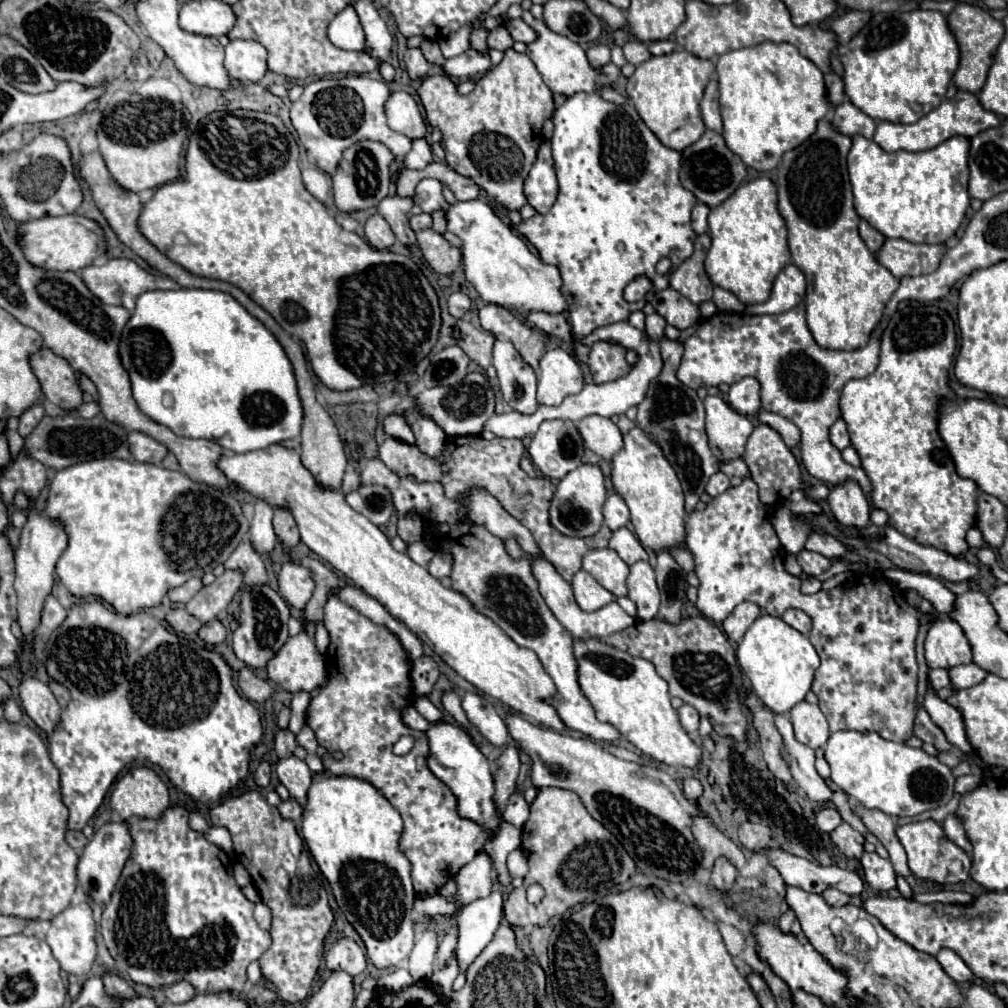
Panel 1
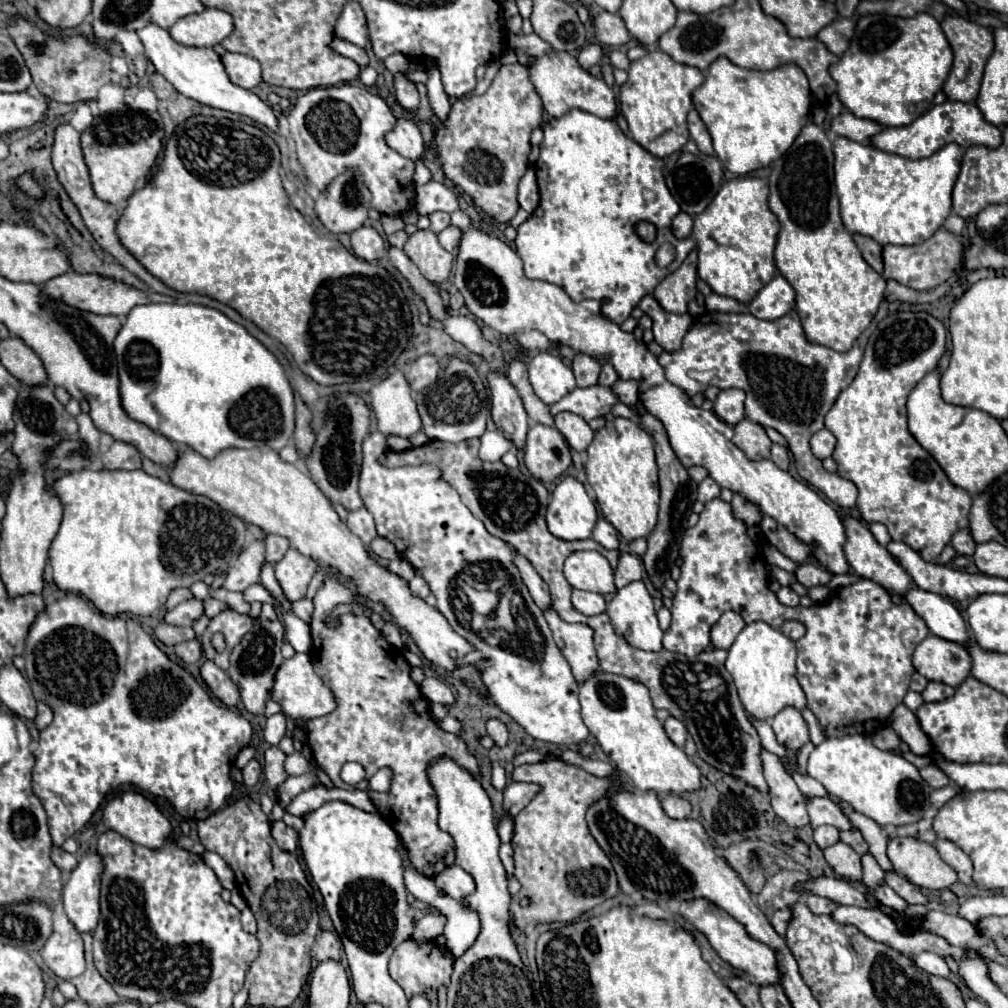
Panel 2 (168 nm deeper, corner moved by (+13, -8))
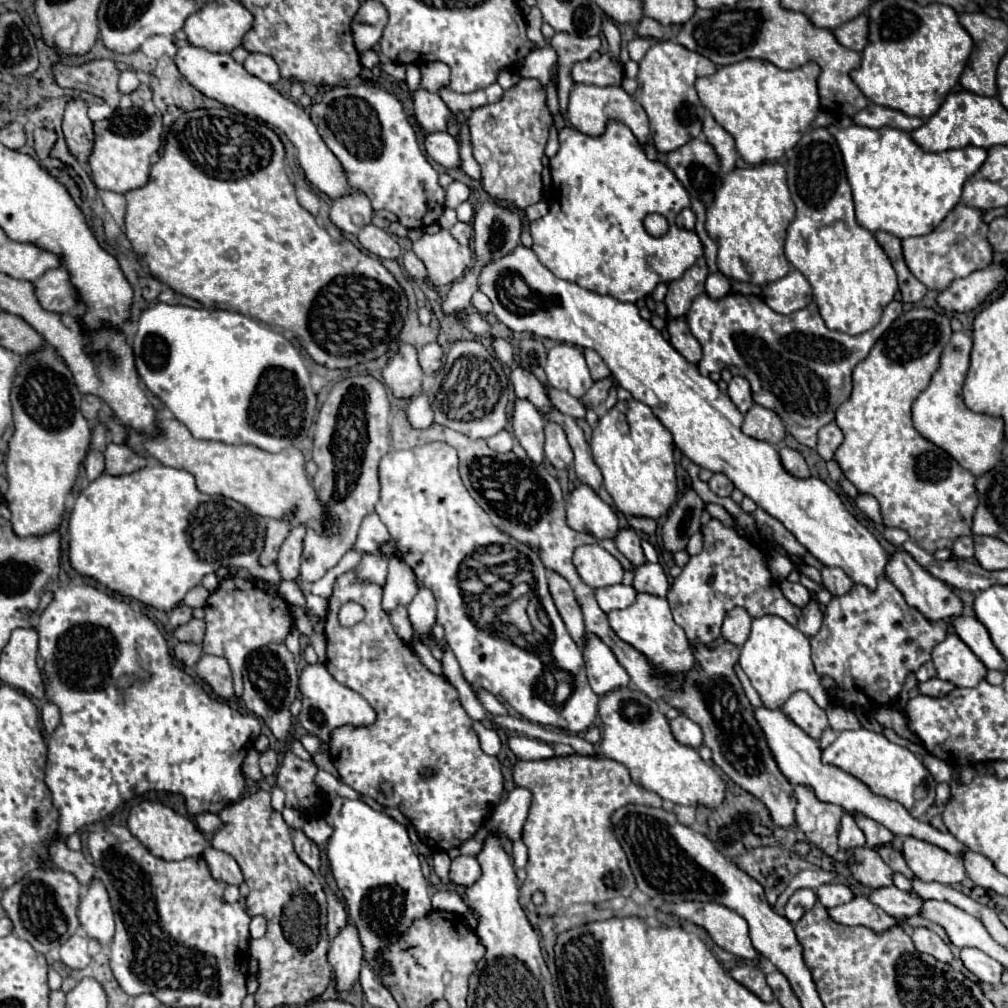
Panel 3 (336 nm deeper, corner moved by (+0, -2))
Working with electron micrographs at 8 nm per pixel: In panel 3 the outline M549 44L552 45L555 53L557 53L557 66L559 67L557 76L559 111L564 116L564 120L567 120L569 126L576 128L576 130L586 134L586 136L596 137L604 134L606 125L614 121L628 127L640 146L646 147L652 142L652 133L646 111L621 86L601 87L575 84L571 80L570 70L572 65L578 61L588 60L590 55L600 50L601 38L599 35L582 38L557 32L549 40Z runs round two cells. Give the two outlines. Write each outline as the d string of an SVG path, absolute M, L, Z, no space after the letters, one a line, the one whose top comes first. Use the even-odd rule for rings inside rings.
M557 32L549 44L557 53L557 76L559 111L567 120L569 95L575 83L572 82L570 70L578 61L588 60L590 55L600 50L601 38L599 35L582 38L571 34Z
M575 84L572 87L567 109L567 123L569 126L576 128L576 130L579 130L582 134L586 134L586 136L596 137L604 134L606 125L612 121L628 127L640 146L646 147L652 142L652 133L646 111L621 86L601 87Z

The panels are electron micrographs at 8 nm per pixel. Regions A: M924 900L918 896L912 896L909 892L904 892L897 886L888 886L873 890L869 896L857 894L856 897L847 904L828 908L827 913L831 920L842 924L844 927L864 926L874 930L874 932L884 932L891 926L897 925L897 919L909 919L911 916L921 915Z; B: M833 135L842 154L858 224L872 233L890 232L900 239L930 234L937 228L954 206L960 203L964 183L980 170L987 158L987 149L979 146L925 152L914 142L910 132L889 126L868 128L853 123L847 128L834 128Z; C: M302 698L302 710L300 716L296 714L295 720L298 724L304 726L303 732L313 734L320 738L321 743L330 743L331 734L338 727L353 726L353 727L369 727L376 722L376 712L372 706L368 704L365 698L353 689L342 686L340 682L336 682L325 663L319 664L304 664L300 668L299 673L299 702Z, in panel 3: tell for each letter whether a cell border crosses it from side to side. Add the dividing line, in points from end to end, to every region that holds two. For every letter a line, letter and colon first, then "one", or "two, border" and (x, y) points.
A: two, border (868, 896), (873, 903), (896, 919)
B: one
C: one

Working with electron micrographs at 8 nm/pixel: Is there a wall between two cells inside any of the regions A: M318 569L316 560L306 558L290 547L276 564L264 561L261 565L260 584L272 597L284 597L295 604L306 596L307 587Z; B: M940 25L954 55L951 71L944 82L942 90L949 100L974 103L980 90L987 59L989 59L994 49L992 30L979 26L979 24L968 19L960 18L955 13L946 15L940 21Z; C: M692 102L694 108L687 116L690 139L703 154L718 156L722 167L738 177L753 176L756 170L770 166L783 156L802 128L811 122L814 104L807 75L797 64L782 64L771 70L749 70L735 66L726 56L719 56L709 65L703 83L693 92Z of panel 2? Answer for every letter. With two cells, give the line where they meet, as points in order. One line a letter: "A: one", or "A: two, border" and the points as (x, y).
A: two, border (274, 565), (273, 572), (284, 596)
B: one
C: two, border (694, 106), (707, 128), (714, 154)

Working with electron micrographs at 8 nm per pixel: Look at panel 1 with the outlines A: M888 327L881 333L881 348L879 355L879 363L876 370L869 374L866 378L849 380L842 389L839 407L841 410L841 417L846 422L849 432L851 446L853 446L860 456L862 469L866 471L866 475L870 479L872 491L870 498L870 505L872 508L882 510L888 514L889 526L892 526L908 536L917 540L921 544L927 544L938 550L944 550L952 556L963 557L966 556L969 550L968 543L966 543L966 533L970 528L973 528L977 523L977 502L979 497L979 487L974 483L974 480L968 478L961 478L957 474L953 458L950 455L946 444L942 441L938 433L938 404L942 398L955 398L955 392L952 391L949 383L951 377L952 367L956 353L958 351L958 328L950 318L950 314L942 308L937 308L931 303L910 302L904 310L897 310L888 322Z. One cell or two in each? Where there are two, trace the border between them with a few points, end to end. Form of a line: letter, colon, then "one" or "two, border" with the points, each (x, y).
A: one

